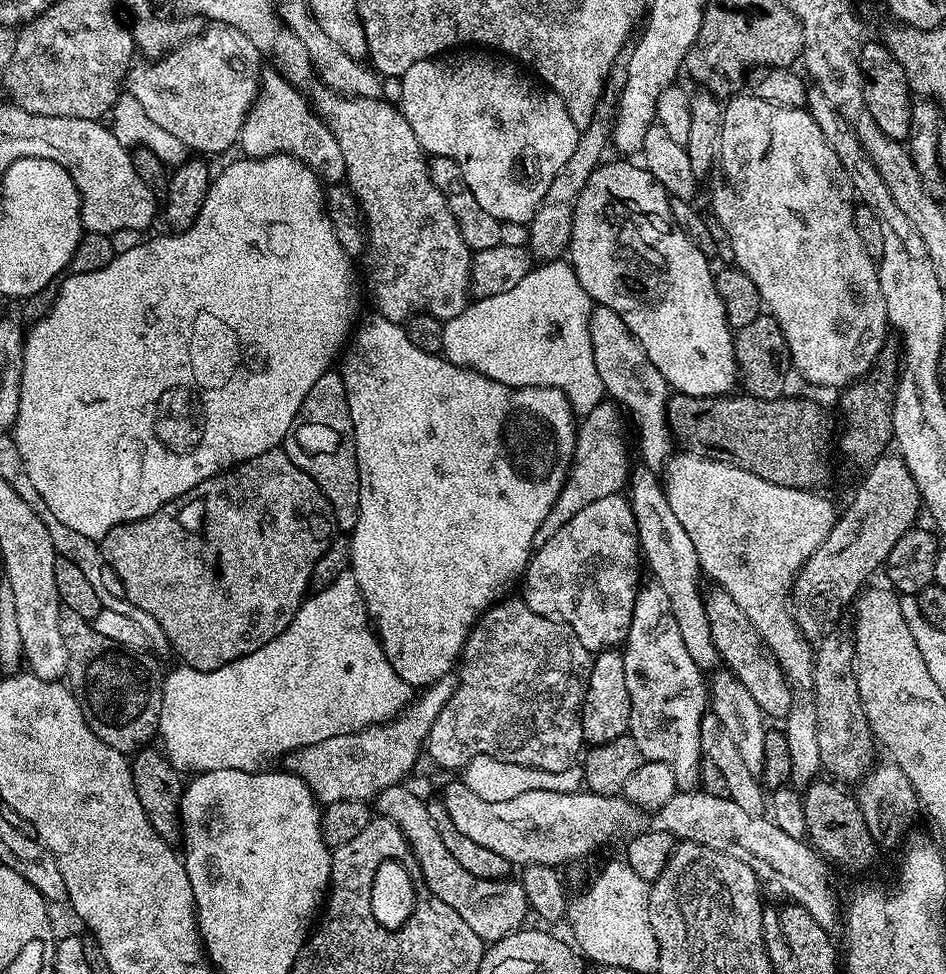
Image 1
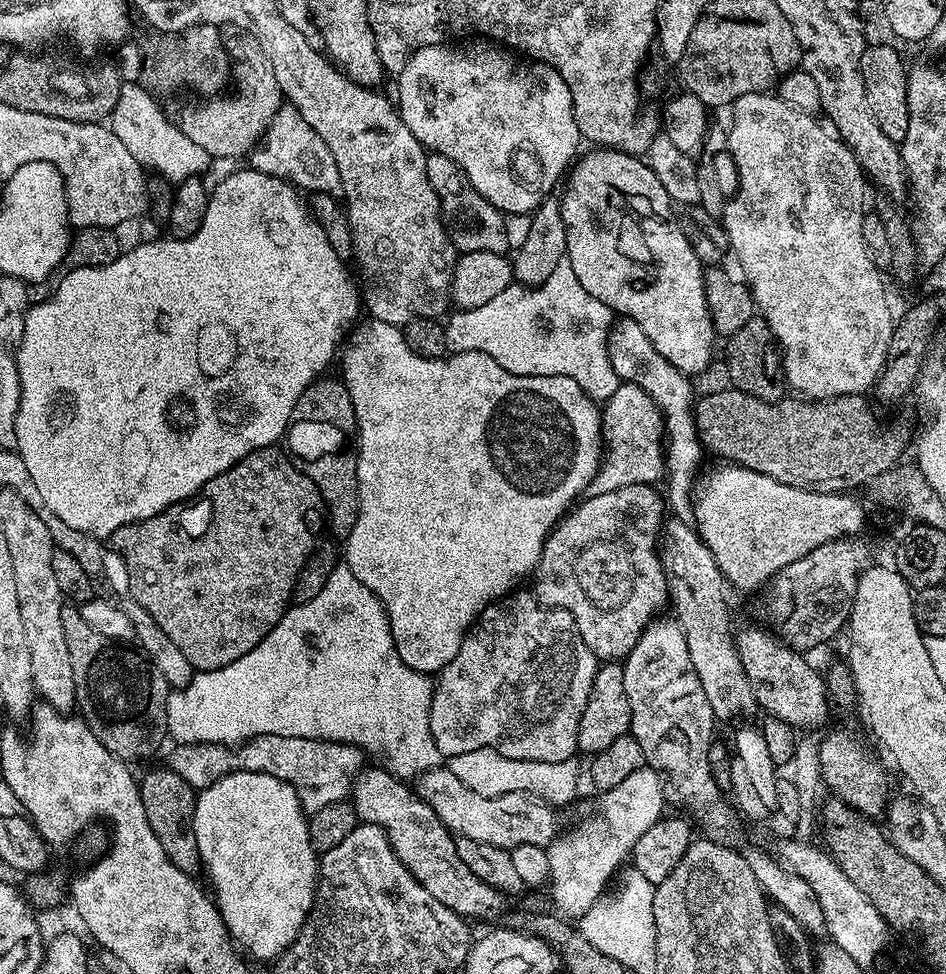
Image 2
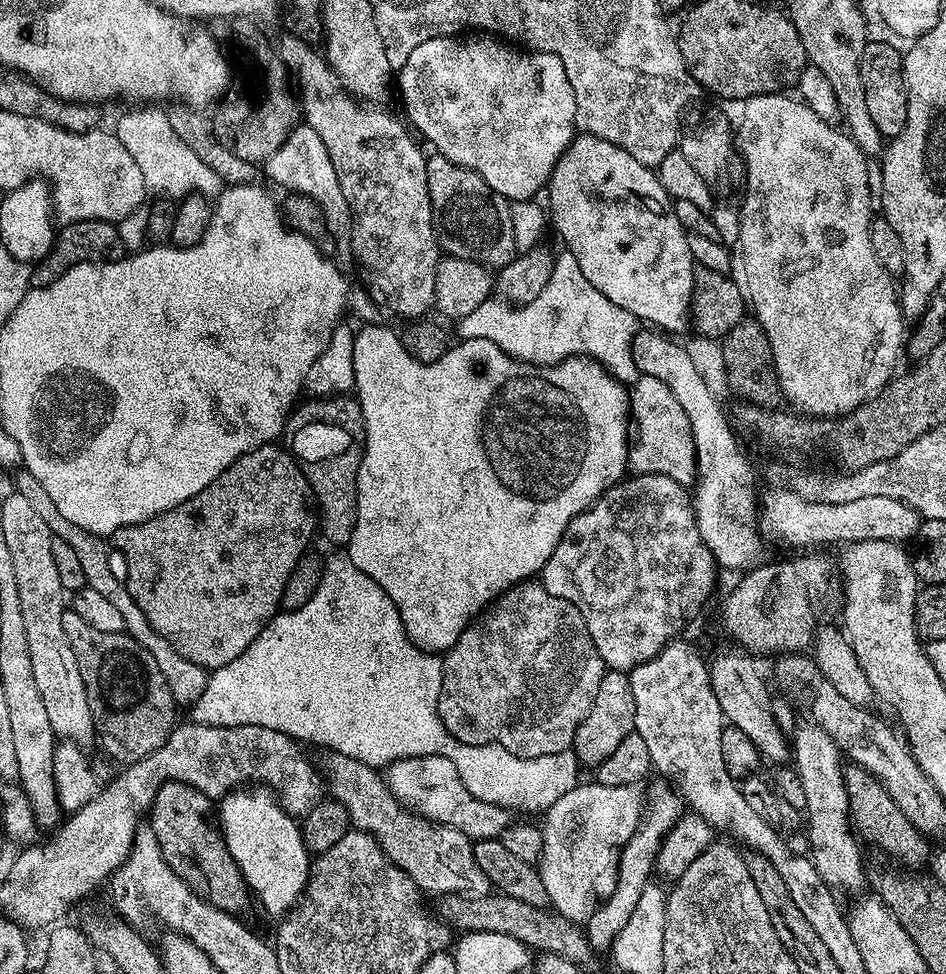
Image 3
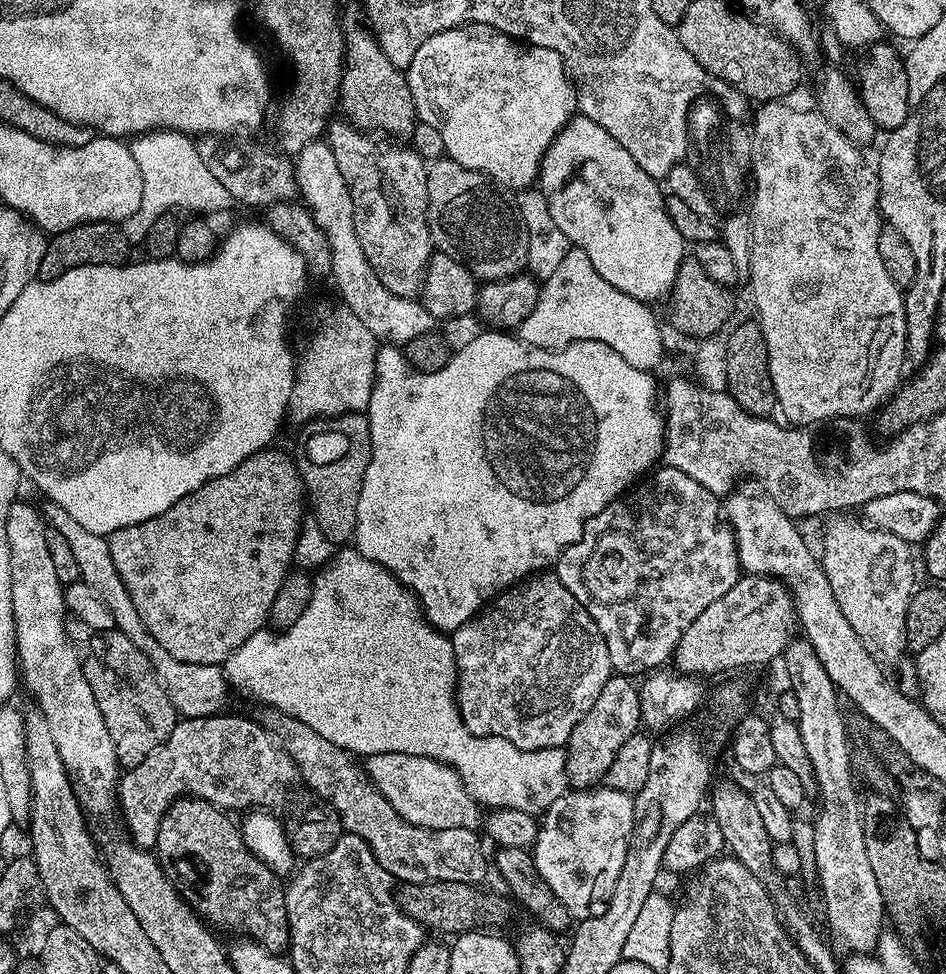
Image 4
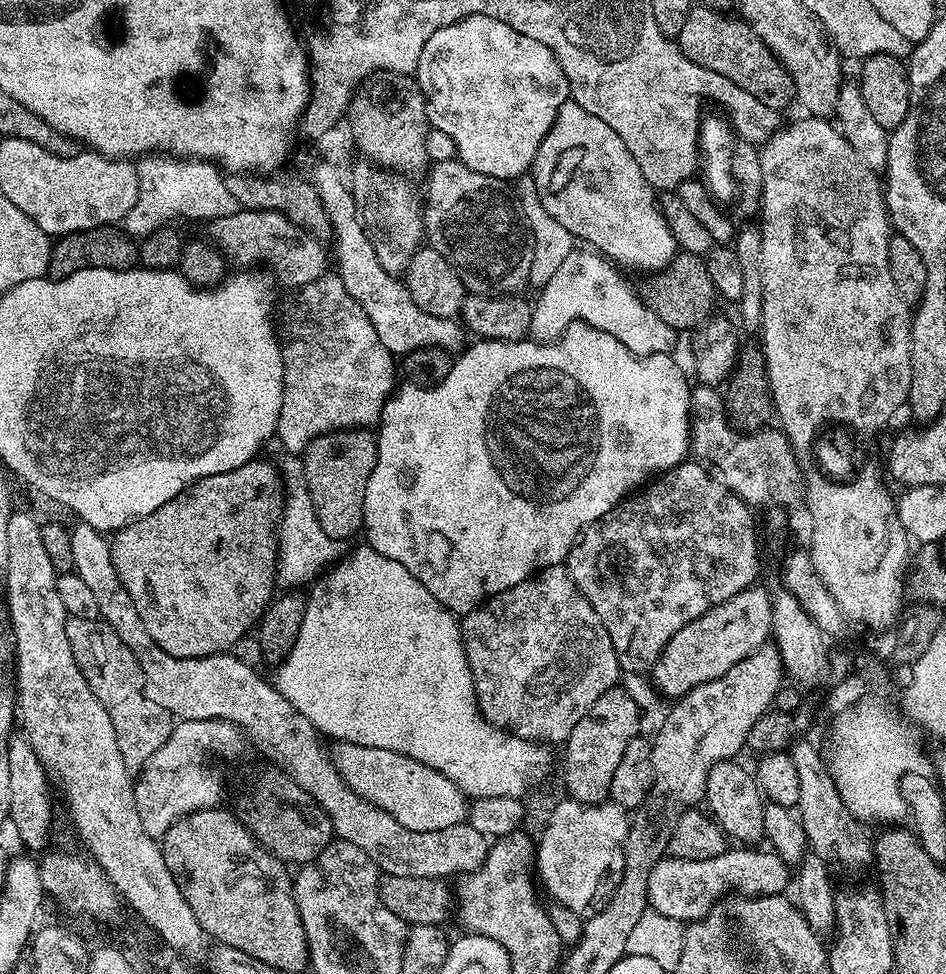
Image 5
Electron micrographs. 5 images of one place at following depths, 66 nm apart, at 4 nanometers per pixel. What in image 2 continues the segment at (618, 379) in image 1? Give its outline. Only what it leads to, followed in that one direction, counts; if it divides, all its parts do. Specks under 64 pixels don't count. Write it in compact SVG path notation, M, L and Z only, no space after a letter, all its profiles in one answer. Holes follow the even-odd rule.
M627 318L617 319L608 333L608 358L618 378L646 390L661 411L664 425L662 466L666 473L664 482L668 484L667 501L672 503L678 496L690 496L694 488L694 471L699 468L704 453L704 446L697 434L691 379L668 359L653 354L650 338Z

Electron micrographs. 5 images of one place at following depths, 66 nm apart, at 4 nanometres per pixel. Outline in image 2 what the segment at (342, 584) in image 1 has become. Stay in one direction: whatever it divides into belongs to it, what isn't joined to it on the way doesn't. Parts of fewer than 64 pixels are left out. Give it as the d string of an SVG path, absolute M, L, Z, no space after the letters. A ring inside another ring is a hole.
M337 563L336 568L330 574L326 586L314 594L314 598L303 602L296 602L289 607L283 618L242 658L230 662L230 666L222 666L218 670L209 672L196 672L188 685L169 691L168 694L168 736L176 739L177 745L182 744L226 744L239 746L245 740L252 740L255 736L276 734L278 736L293 736L294 738L314 738L315 740L333 740L339 744L352 744L365 753L380 756L389 756L392 760L404 764L408 760L408 739L412 736L412 720L427 721L428 711L432 705L432 693L434 680L429 673L419 672L402 662L402 658L396 653L396 643L390 630L390 622L382 602L358 578L354 578L354 570L350 570L347 564Z

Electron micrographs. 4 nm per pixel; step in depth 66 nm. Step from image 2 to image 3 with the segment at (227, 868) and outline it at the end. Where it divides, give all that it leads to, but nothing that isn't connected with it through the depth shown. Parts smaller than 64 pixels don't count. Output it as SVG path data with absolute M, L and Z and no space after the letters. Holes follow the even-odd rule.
M244 786L239 790L233 790L223 797L218 804L218 816L220 812L220 824L218 823L219 831L222 833L222 839L225 846L228 847L228 853L232 856L232 861L235 862L240 868L240 873L244 875L244 883L248 885L249 893L253 897L256 896L260 899L260 904L269 912L270 915L276 916L275 918L283 917L285 914L292 911L296 907L296 903L299 902L300 897L304 895L304 887L308 881L308 870L310 867L310 853L308 847L304 845L304 834L301 825L287 812L286 809L280 805L279 799L269 789L263 786Z

